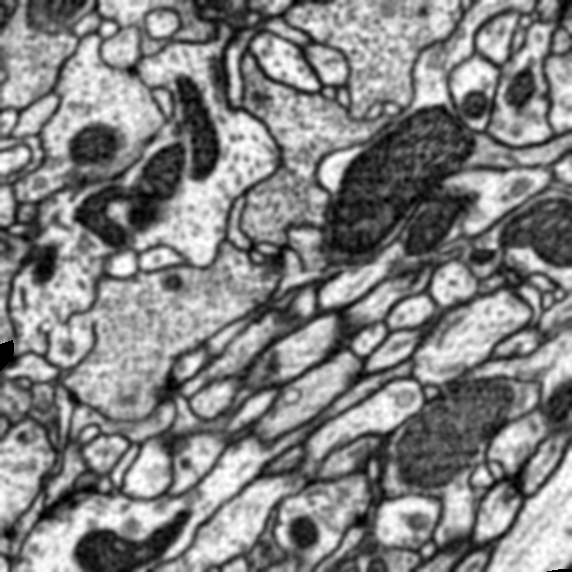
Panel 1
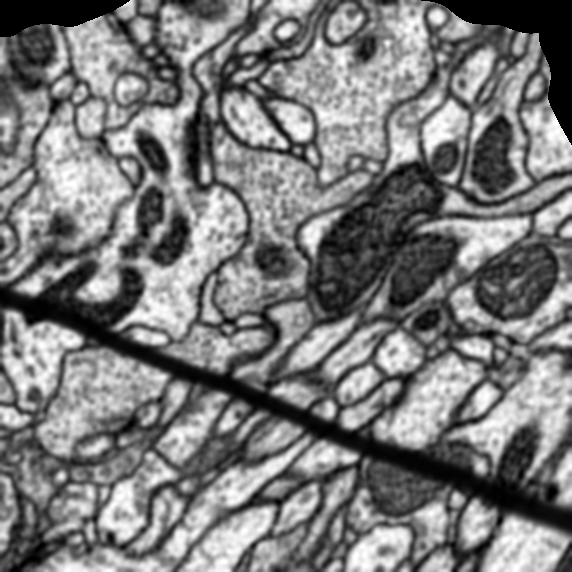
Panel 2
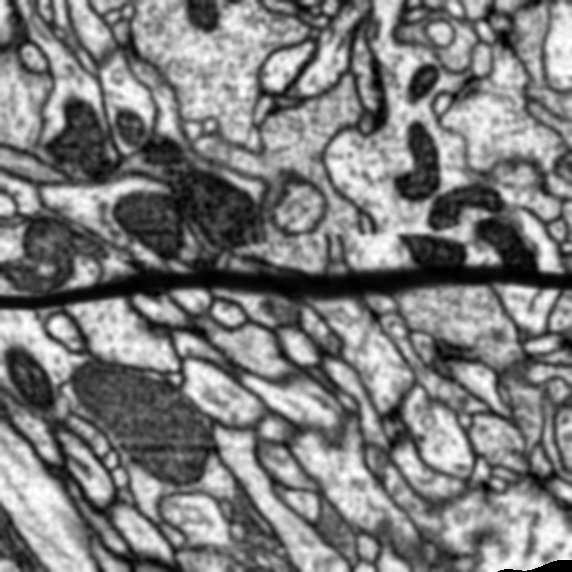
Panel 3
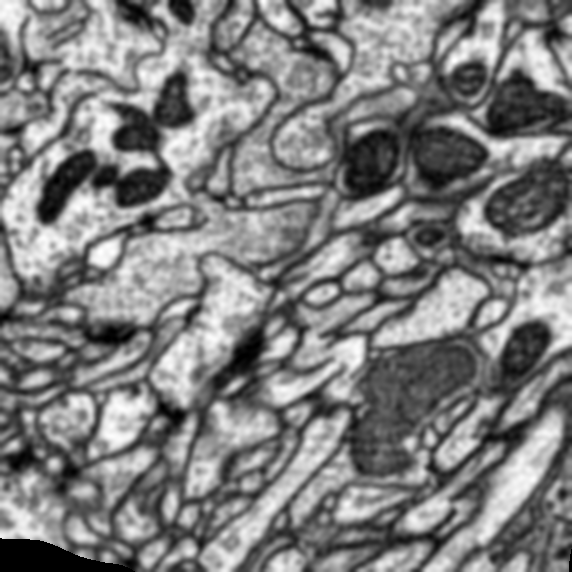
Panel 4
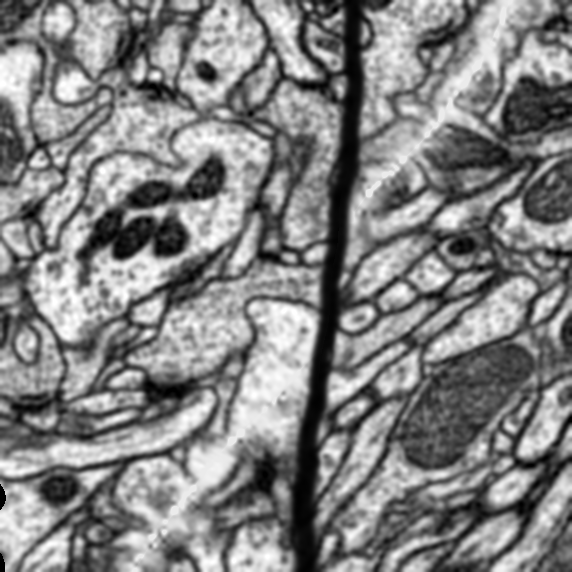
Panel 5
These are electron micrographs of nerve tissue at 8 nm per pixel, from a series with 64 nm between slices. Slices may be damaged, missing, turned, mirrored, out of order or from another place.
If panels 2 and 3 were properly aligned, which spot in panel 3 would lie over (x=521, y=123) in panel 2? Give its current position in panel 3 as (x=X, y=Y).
(x=50, y=91)

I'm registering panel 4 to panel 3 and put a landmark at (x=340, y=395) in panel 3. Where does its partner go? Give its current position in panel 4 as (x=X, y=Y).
(x=223, y=392)

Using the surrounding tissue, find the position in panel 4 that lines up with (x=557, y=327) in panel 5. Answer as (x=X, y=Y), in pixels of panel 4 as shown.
(x=503, y=336)

